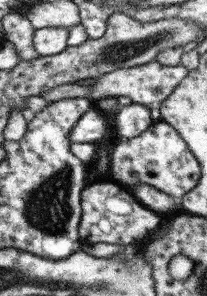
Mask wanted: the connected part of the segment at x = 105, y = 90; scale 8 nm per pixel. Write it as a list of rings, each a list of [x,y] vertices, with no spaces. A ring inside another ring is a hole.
[[[150,61],[130,68],[115,68],[112,72],[101,74],[82,83],[89,86],[87,98],[92,102],[102,97],[127,96],[132,103],[146,106],[152,102],[161,103],[165,100],[172,89],[187,75],[187,71],[187,68],[182,65],[161,65],[156,61]]]

